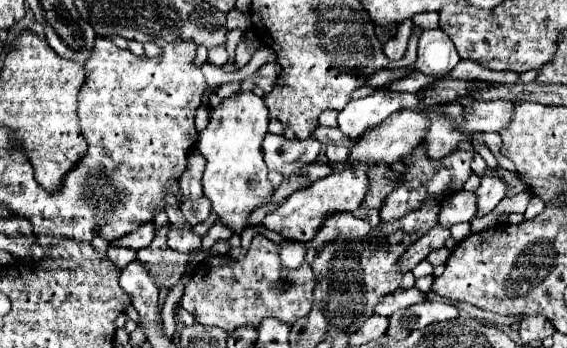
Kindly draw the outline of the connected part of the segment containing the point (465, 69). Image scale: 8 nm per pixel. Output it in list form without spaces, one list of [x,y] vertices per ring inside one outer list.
[[[460,60],[448,76],[454,79],[480,80],[504,84],[517,83],[520,78],[519,73],[513,71],[492,71],[471,60]]]

